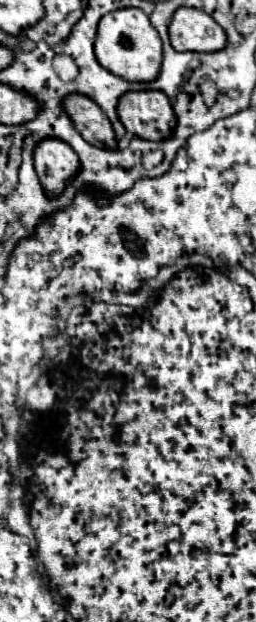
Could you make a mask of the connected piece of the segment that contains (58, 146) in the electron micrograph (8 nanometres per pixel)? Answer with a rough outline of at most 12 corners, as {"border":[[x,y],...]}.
{"border":[[44,139],[34,167],[46,197],[62,195],[80,159],[68,143]]}

